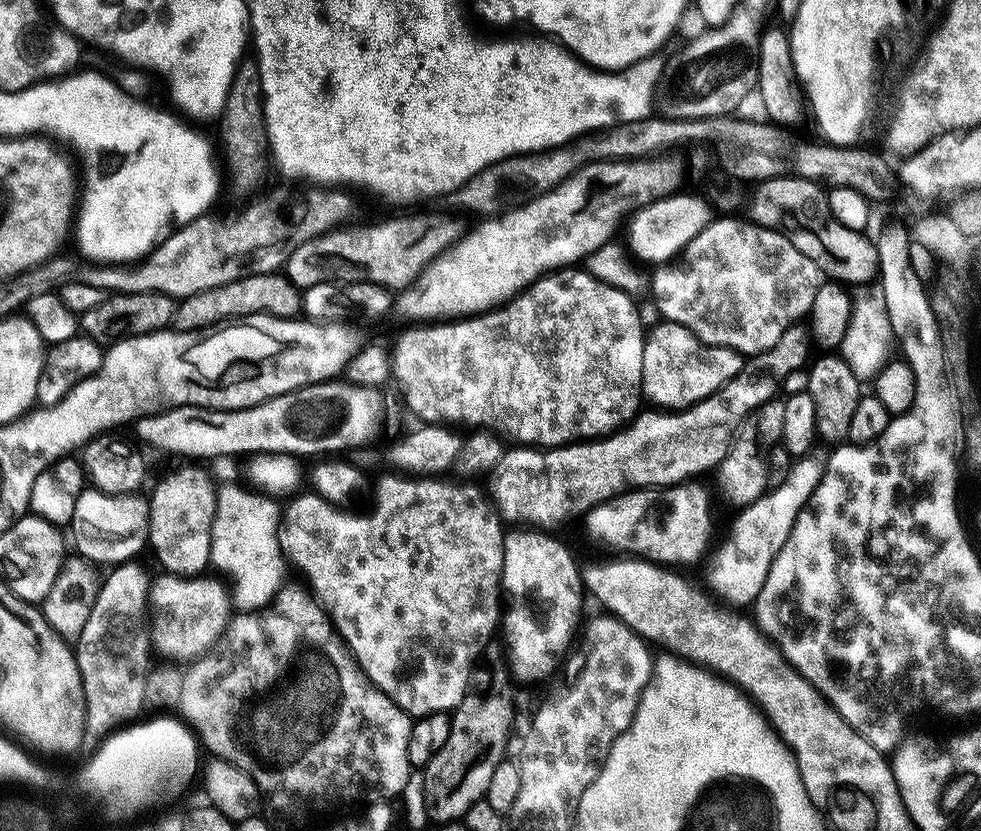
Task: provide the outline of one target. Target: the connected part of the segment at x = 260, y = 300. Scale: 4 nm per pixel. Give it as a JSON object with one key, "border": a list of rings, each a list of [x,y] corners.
{"border":[[[256,272],[253,276],[242,274],[237,280],[190,294],[183,302],[177,303],[171,327],[178,332],[196,334],[225,322],[255,317],[252,316],[255,312],[265,312],[263,315],[268,318],[299,317],[302,312],[301,289],[296,288],[287,275],[281,273],[280,276],[276,272]]]}

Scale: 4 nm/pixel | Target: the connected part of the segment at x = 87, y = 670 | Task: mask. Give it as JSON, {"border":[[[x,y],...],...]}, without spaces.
{"border":[[[136,562],[115,565],[99,585],[88,621],[74,646],[76,664],[83,679],[87,710],[85,729],[112,732],[135,719],[143,709],[145,680],[152,655],[148,605],[151,581]]]}

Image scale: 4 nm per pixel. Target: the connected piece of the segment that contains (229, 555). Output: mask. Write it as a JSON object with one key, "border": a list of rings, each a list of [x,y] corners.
{"border":[[[220,484],[216,488],[209,558],[213,569],[216,567],[228,575],[231,603],[240,607],[237,609],[249,610],[259,607],[261,600],[272,593],[272,588],[276,587],[278,570],[286,565],[286,560],[280,551],[278,535],[281,505],[276,505],[271,495],[244,488],[236,484]]]}

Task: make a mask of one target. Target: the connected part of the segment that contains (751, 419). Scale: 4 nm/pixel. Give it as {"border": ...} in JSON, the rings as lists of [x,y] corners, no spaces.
{"border":[[[773,398],[767,400],[762,407],[751,412],[744,419],[736,435],[732,437],[732,445],[728,447],[728,455],[717,464],[714,469],[716,476],[716,488],[720,491],[720,496],[728,504],[733,504],[733,509],[739,510],[747,504],[753,504],[759,496],[763,496],[769,487],[768,469],[766,467],[766,456],[760,452],[760,443],[765,440],[765,445],[772,446],[780,440],[782,434],[782,410],[784,400]]]}

